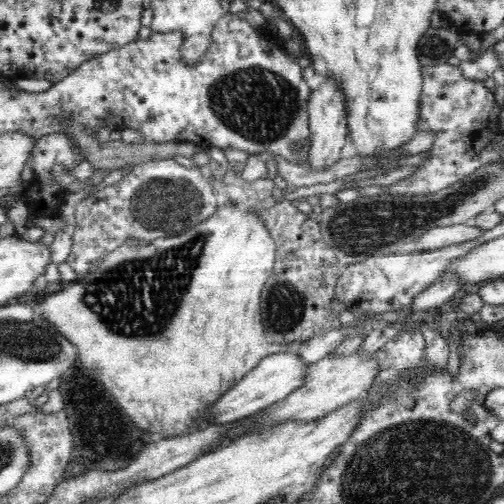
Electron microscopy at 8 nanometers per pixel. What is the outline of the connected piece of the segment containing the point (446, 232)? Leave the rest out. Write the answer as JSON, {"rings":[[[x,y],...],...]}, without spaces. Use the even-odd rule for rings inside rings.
{"rings":[[[466,224],[438,227],[432,231],[424,233],[417,242],[417,250],[431,251],[434,249],[444,248],[462,242],[470,242],[480,238],[484,230],[476,226],[466,226]]]}

